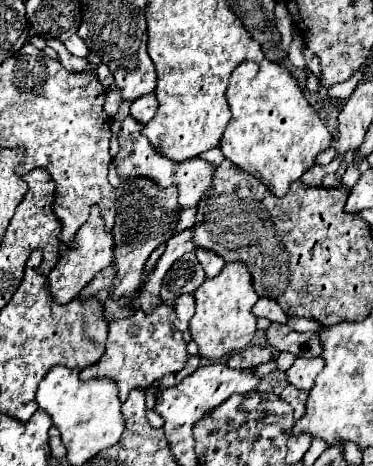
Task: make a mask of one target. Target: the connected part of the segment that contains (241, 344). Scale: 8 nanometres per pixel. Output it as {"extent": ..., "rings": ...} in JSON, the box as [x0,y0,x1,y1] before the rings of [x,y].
{"extent":[190,263,258,359],"rings":[[[226,263],[220,275],[206,279],[198,287],[194,297],[198,305],[190,321],[190,333],[198,345],[200,357],[220,359],[222,355],[230,355],[248,347],[256,333],[256,317],[252,315],[252,307],[258,301],[258,295],[244,263]]]}

